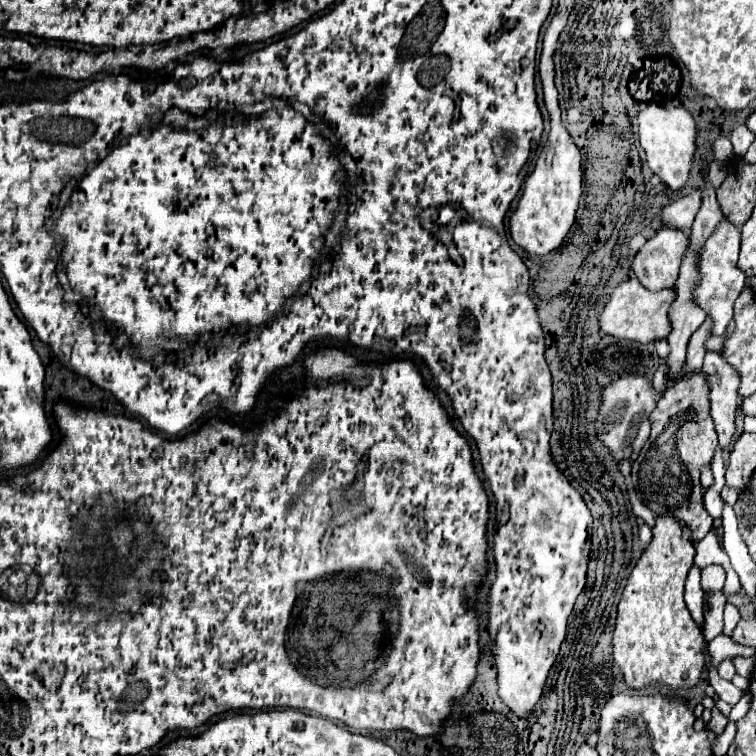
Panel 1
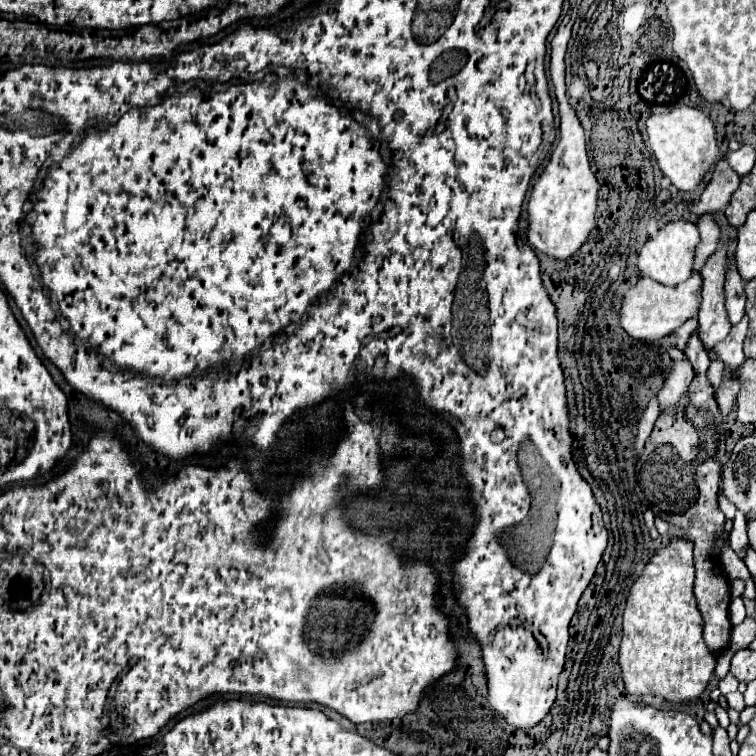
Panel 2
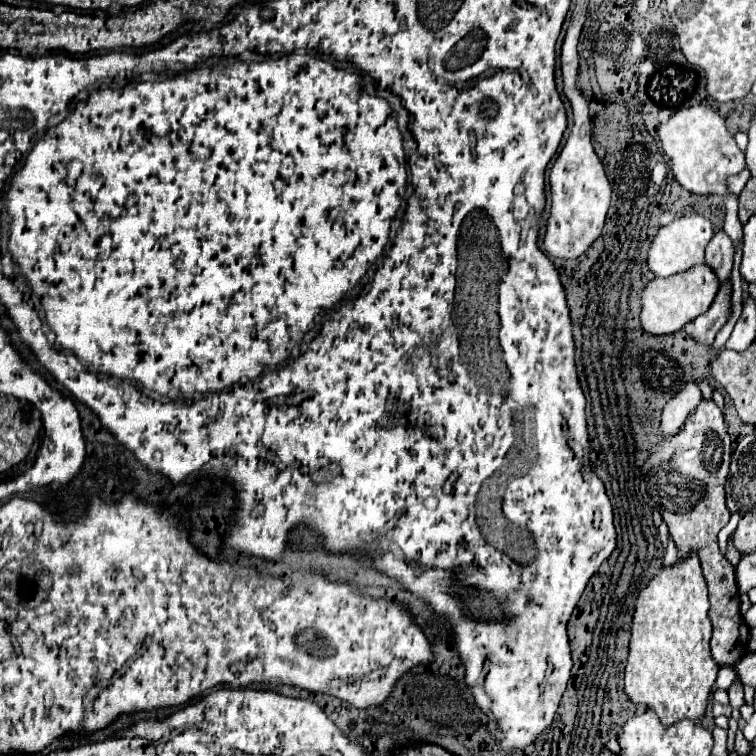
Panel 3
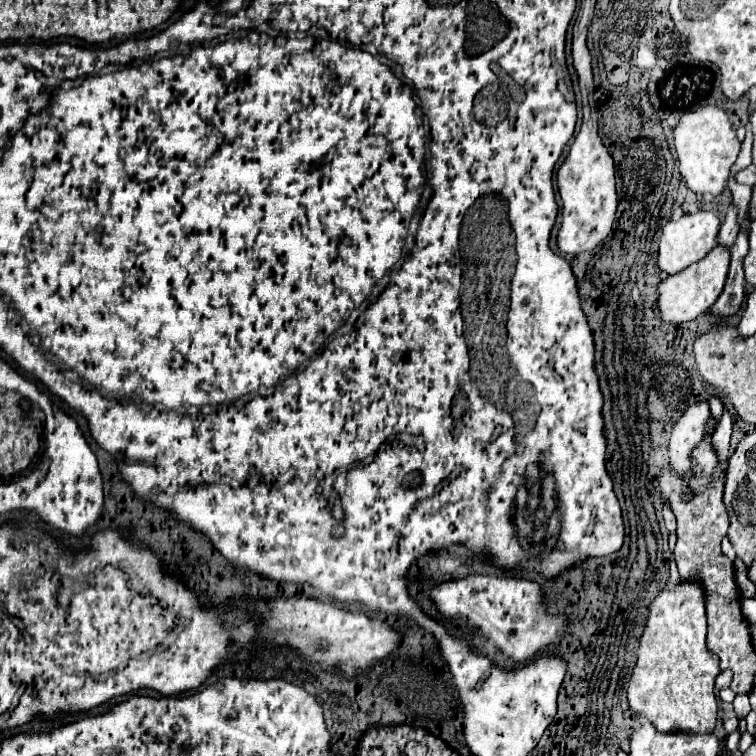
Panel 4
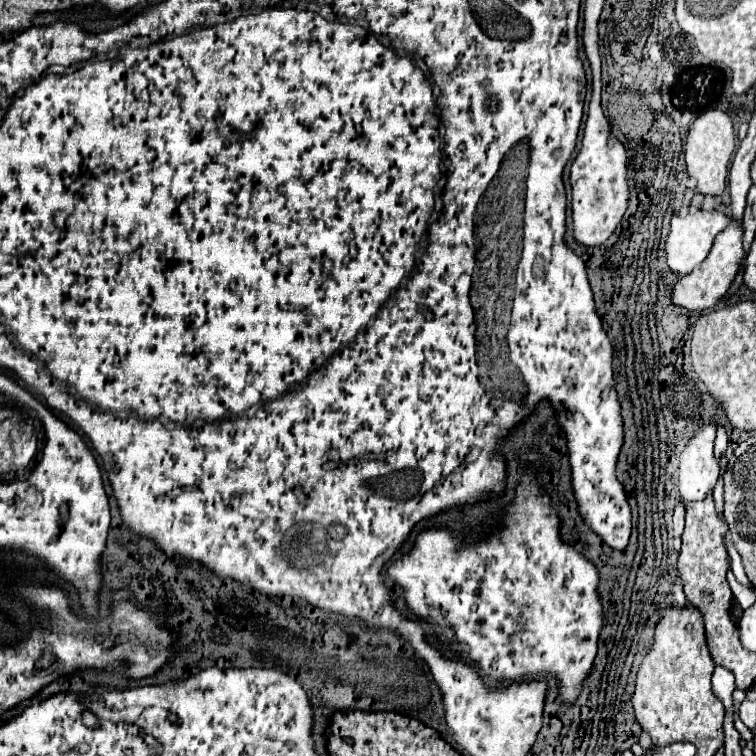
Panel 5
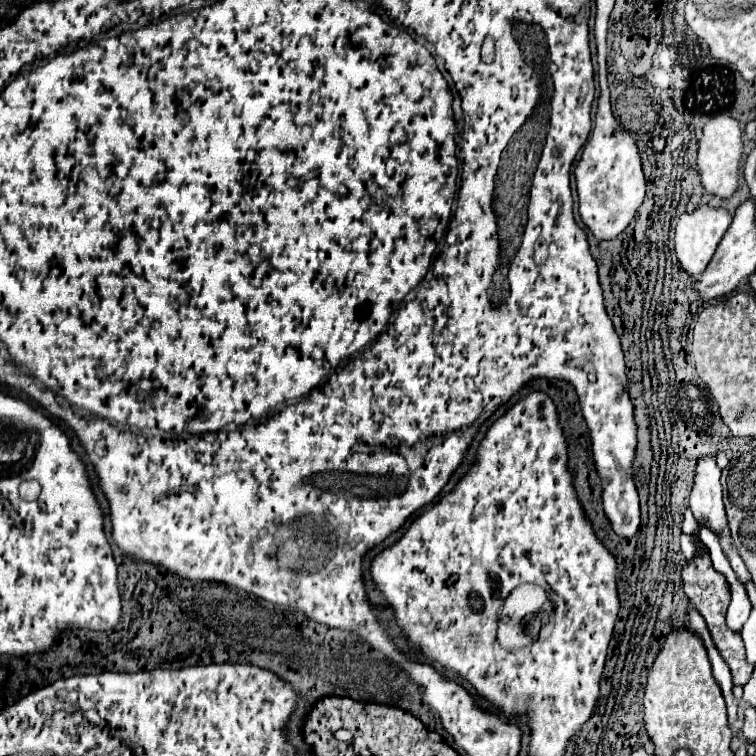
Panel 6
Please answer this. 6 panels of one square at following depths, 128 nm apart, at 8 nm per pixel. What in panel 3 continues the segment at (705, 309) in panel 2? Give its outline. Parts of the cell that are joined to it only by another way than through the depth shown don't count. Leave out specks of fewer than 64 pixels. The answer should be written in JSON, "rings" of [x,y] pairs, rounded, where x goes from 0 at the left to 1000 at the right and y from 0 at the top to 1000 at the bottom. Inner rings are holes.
{"rings":[[[955,304],[947,307],[934,325],[934,349],[942,352],[944,360],[952,365],[952,376],[966,368],[968,341],[971,341],[971,323],[966,312]]]}

